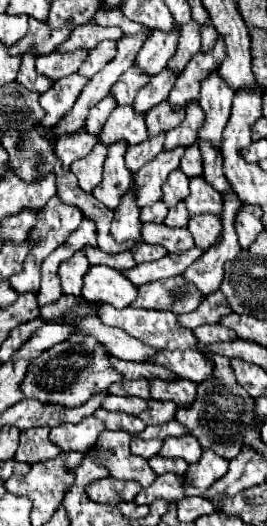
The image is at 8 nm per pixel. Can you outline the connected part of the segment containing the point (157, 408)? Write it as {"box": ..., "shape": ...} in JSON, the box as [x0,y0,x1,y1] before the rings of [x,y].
{"box":[139,399,175,425],"shape":[[[149,399],[149,411],[141,413],[139,417],[145,421],[145,425],[161,425],[173,419],[175,415],[173,403],[157,403],[155,399]]]}

